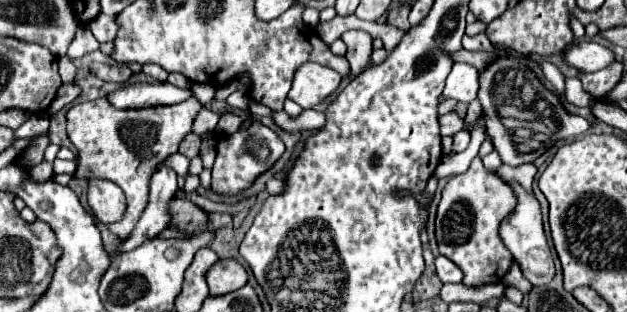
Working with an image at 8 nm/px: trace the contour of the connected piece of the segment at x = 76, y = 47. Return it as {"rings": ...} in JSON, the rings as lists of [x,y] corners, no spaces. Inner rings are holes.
{"rings":[[[80,26],[78,32],[76,32],[76,38],[72,40],[70,48],[68,48],[68,58],[74,60],[74,58],[82,58],[84,54],[90,54],[94,50],[98,50],[98,40],[92,36],[92,32],[88,30],[88,26]]]}

